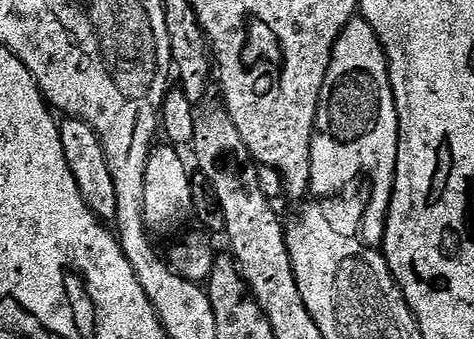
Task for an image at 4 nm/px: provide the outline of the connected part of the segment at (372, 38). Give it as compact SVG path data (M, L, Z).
M353 17L336 42L326 73L326 81L322 85L320 104L316 114L316 128L312 134L310 149L310 181L312 182L310 191L316 197L336 195L343 187L350 186L365 171L369 181L372 182L372 200L368 199L364 208L362 239L369 247L379 248L384 241L388 202L392 199L392 186L396 176L399 140L400 126L388 76L388 58L384 55L382 45L372 26L362 17Z

